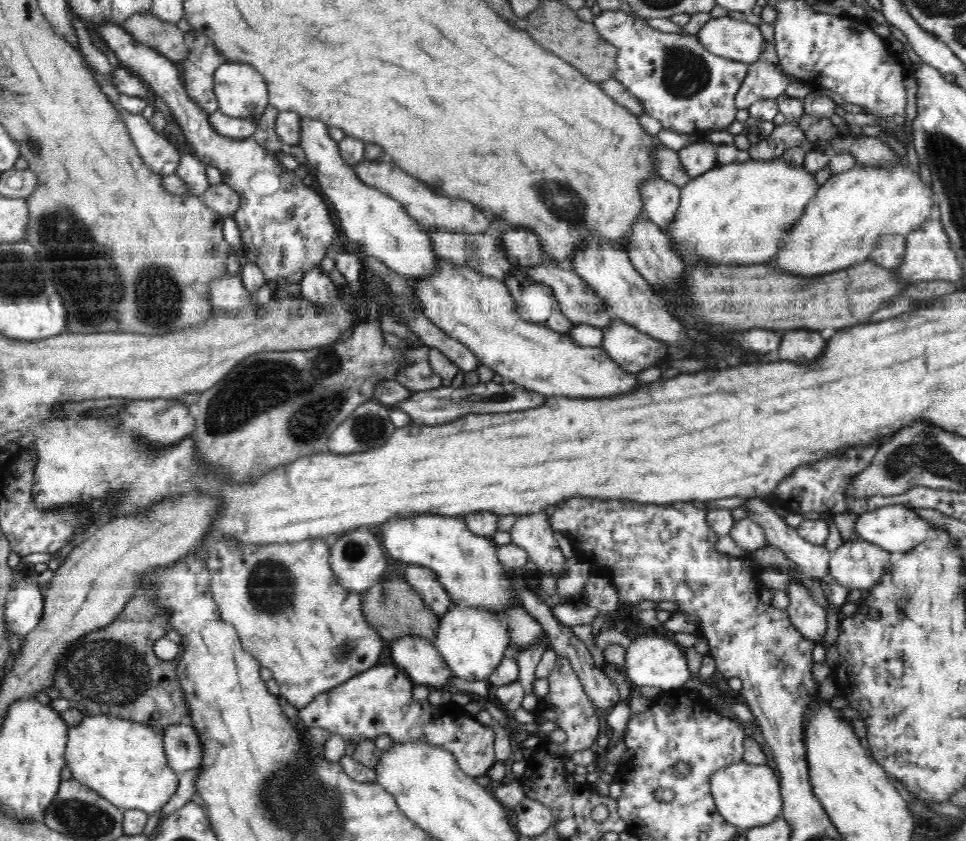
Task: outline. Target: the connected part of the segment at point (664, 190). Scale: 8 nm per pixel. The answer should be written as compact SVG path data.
M652 176L646 178L638 190L641 201L644 202L643 213L664 232L664 228L669 220L674 218L678 204L681 202L681 188L659 176Z

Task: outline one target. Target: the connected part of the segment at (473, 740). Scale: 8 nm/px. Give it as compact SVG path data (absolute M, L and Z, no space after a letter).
M376 666L370 668L364 673L358 674L356 677L349 679L347 682L334 687L332 691L321 692L308 706L301 707L299 718L304 721L304 726L310 728L322 728L330 731L331 734L339 734L346 744L359 744L362 740L376 740L378 736L390 736L396 741L415 741L423 739L430 743L436 743L440 747L444 747L456 757L459 767L470 777L486 775L492 765L497 762L494 758L494 732L491 726L485 726L480 723L477 718L469 715L458 714L458 717L452 717L449 712L444 712L442 708L442 716L435 715L426 702L418 702L413 698L413 690L415 684L411 679L396 668L396 666Z

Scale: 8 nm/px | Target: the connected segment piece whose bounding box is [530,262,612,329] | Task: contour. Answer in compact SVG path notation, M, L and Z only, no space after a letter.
M552 262L533 266L530 277L552 289L564 316L574 325L590 325L606 328L612 321L604 313L596 313L597 292L569 267Z

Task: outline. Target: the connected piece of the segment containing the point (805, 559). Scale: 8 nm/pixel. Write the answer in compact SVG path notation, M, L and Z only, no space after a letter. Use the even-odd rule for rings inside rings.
M754 497L740 505L740 508L746 510L747 518L754 519L756 523L762 525L765 530L765 541L767 544L780 548L787 558L796 563L798 566L797 569L802 576L812 576L821 579L824 575L829 574L829 560L832 552L828 551L824 545L812 544L810 541L802 538L798 534L797 529L790 527L786 521L784 521L784 518L776 514L768 502L766 503L762 498Z

